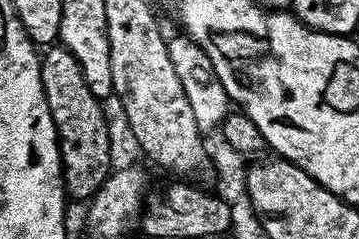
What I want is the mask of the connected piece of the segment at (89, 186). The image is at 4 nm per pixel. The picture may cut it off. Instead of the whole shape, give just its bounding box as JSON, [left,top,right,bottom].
[40,43,113,203]

